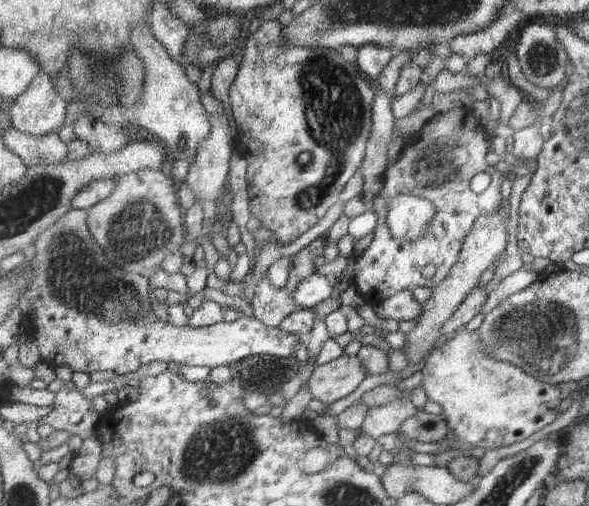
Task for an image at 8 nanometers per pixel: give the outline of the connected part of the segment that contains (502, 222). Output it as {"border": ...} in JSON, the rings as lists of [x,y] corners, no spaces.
{"border":[[[507,204],[507,213],[503,213],[503,215],[501,215],[499,209],[496,209],[496,211],[479,218],[475,223],[475,229],[471,231],[471,235],[467,237],[467,241],[463,244],[461,261],[458,261],[451,268],[449,275],[442,281],[442,284],[437,286],[437,289],[433,289],[433,297],[431,297],[431,301],[425,303],[425,311],[422,311],[422,314],[414,319],[417,321],[414,330],[407,328],[408,345],[403,349],[409,359],[407,365],[419,363],[429,353],[433,343],[439,339],[440,334],[443,334],[442,325],[452,316],[454,311],[459,309],[461,302],[465,301],[467,295],[479,283],[482,275],[491,266],[494,266],[499,255],[507,249],[507,245],[509,245],[507,223],[510,218],[508,209],[509,204]]]}

